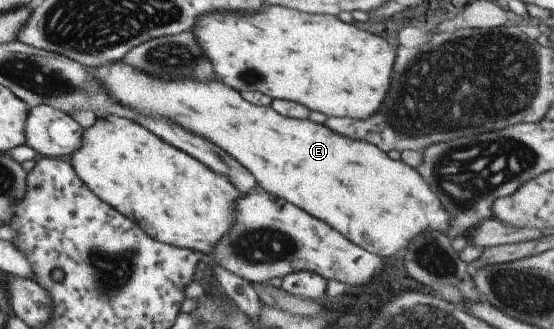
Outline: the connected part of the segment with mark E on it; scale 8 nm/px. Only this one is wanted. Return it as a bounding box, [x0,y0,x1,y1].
[88,60,450,256]

